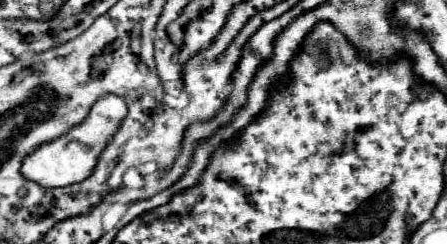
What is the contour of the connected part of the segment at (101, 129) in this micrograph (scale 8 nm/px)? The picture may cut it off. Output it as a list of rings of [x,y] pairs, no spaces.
[[[103,95],[79,125],[71,127],[55,141],[49,141],[47,145],[39,145],[39,149],[33,149],[21,163],[21,175],[29,181],[35,181],[41,187],[65,187],[87,179],[97,163],[99,153],[107,145],[109,137],[119,129],[125,115],[127,105],[119,95]]]

